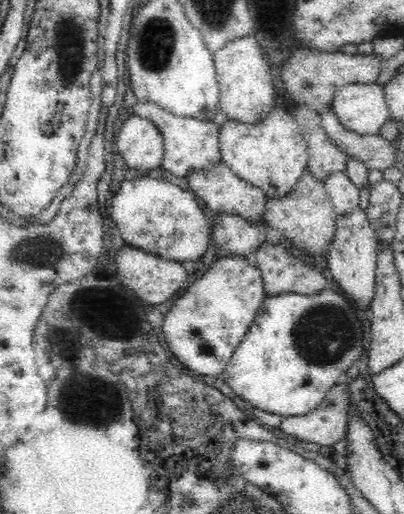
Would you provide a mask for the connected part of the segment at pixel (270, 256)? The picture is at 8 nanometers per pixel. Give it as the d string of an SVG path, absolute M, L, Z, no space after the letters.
M285 240L280 242L264 241L254 252L253 259L262 273L264 290L267 296L270 294L284 294L284 292L299 292L300 294L316 294L324 288L328 288L326 275L322 269L313 264L307 264L303 258L295 256L290 252L290 247L286 246Z

